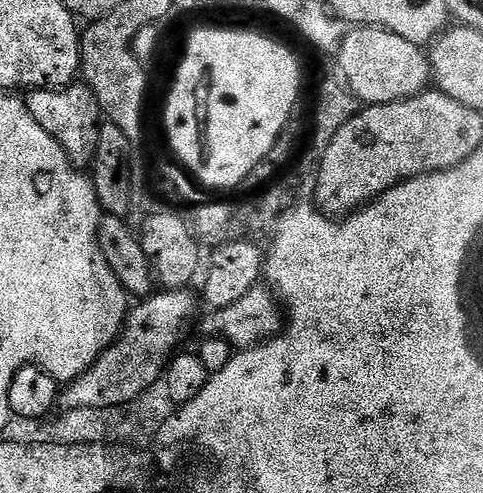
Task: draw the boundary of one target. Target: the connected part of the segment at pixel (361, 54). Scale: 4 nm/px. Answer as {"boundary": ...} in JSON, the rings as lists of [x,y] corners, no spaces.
{"boundary":[[[354,26],[341,43],[340,57],[340,74],[343,76],[349,90],[365,105],[394,103],[400,99],[410,99],[413,95],[420,95],[431,83],[428,54],[422,48],[411,45],[411,41],[403,41],[403,37],[385,31],[381,27]]]}

